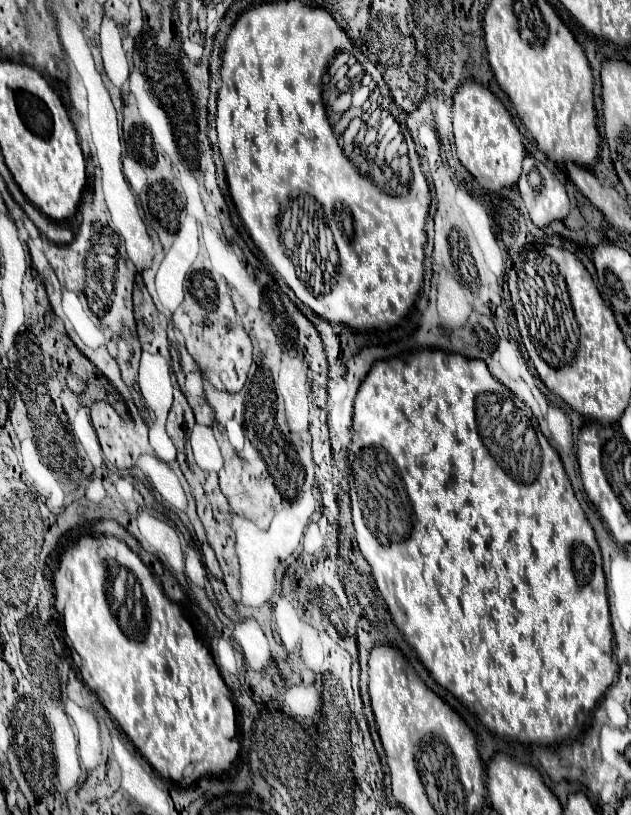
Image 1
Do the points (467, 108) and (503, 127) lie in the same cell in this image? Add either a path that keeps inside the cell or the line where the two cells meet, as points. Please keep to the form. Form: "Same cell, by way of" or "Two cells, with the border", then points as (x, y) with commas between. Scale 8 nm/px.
Same cell, by way of (496, 119)

